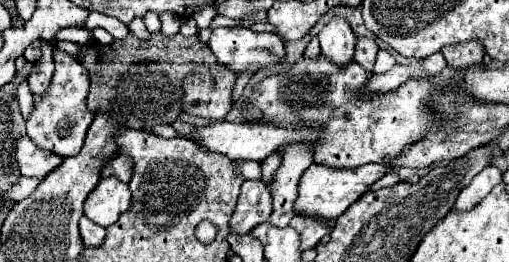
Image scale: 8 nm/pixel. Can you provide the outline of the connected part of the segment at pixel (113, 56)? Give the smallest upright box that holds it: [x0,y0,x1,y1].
[79,32,225,130]

